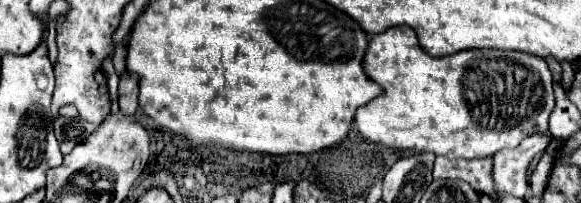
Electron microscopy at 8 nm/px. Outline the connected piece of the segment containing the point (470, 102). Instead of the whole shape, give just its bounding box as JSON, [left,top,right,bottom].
[357,26,555,158]

